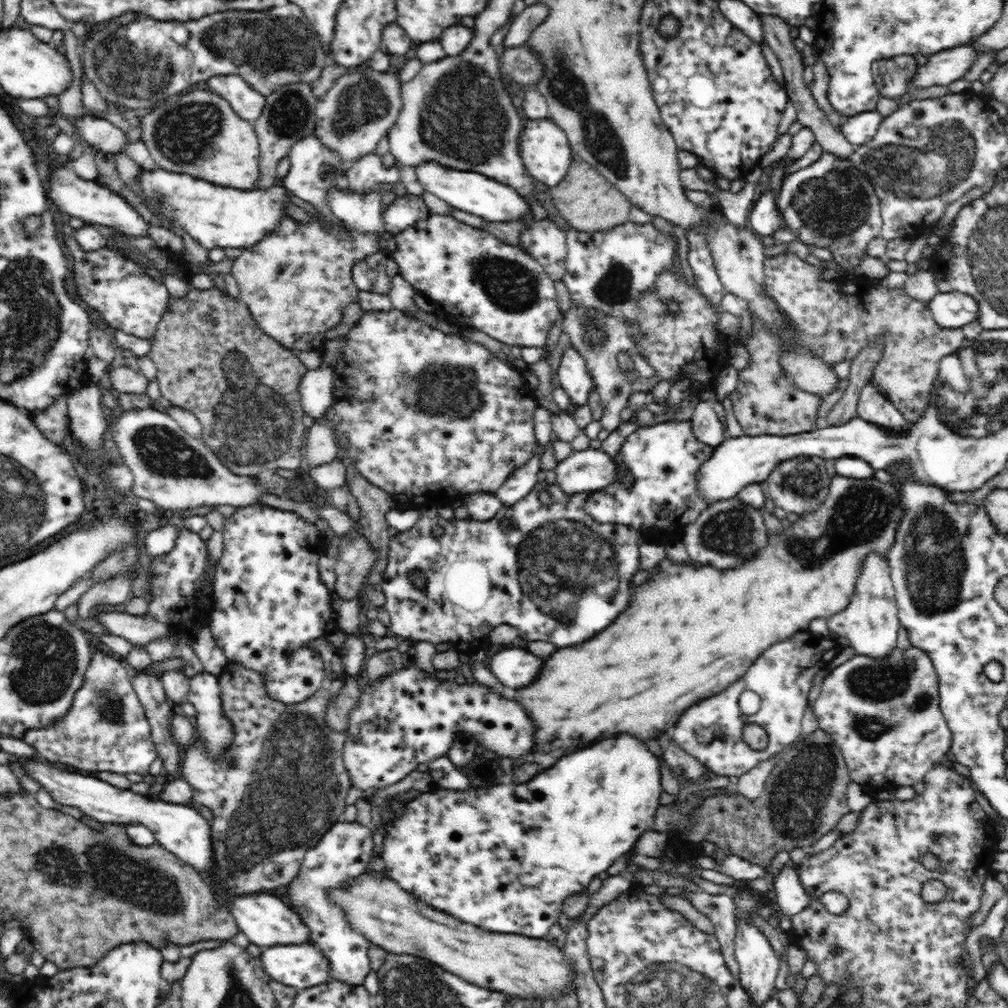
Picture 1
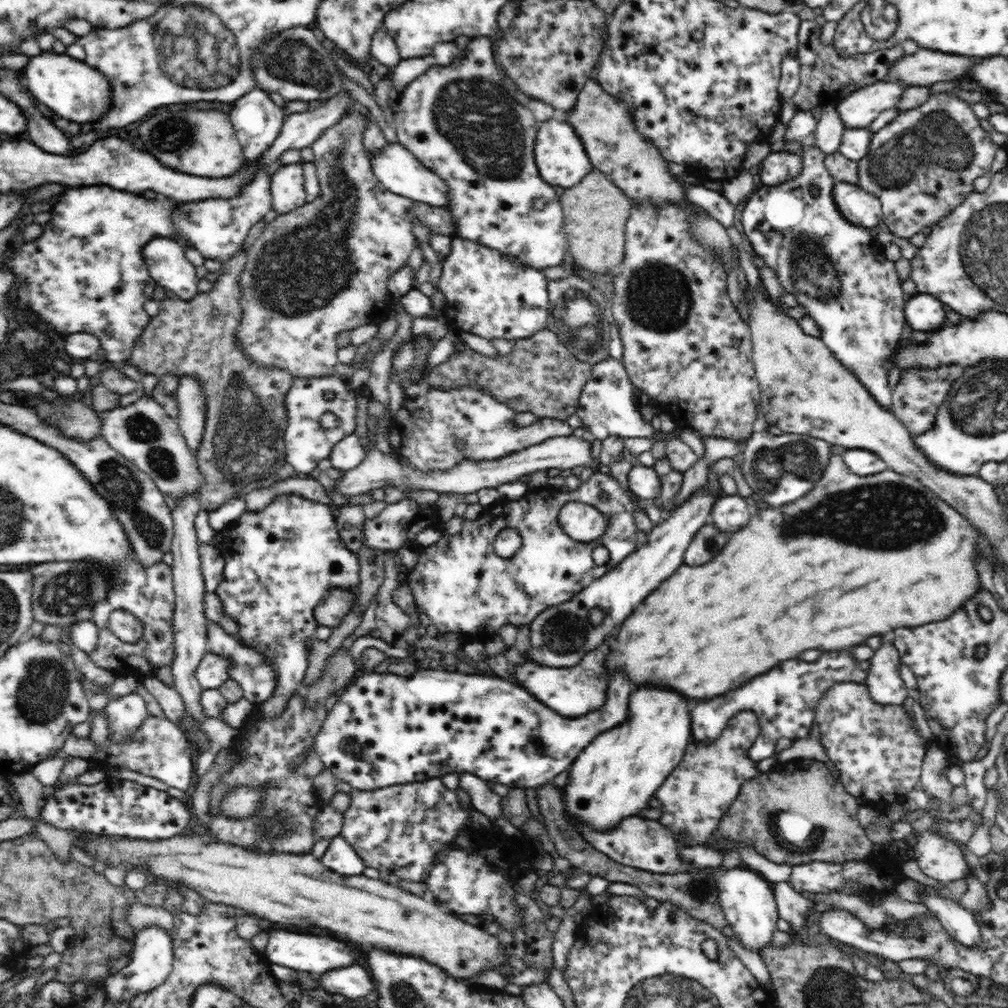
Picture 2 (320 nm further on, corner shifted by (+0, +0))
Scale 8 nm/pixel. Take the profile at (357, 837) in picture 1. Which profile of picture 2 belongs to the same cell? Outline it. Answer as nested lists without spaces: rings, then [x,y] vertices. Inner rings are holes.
[[[341,834],[331,839],[321,861],[324,867],[342,876],[362,875],[366,868],[355,848]]]

